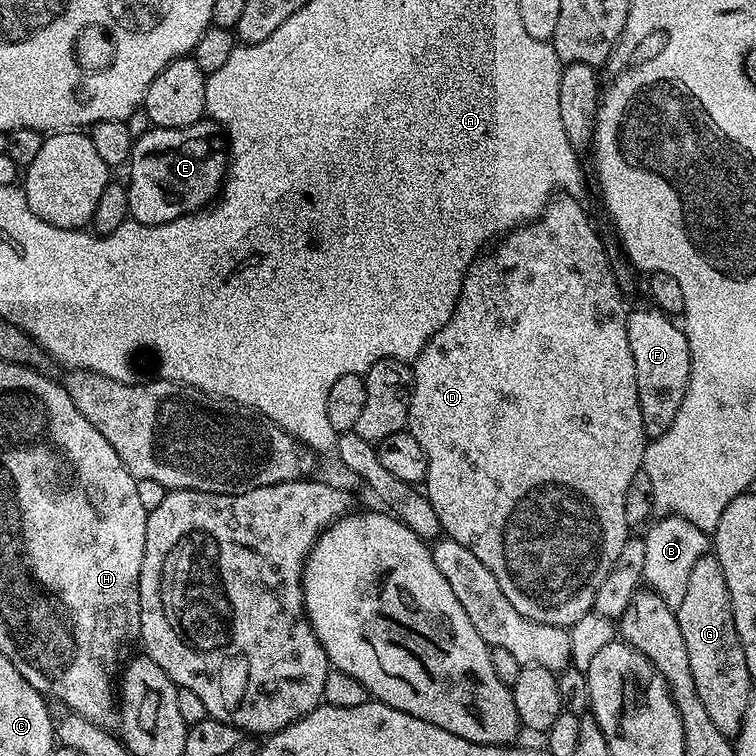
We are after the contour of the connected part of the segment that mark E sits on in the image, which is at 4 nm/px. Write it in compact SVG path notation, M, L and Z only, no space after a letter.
M211 118L181 128L152 127L132 146L126 179L129 217L139 224L165 224L209 207L224 186L229 159L226 137Z

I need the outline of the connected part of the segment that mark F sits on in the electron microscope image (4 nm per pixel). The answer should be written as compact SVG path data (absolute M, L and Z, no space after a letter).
M647 306L648 308L632 308L628 314L628 321L626 322L626 336L630 338L630 354L634 358L634 378L638 378L638 406L642 406L642 422L644 423L645 437L655 438L666 434L666 430L670 430L670 426L674 422L674 418L678 414L678 406L682 406L682 398L686 398L686 390L688 384L692 381L692 345L690 343L690 336L687 331L684 332L676 325L677 321L668 313L660 311L655 306Z

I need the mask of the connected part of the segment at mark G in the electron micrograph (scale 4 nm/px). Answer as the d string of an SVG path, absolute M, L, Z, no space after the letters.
M709 554L694 562L682 606L674 611L678 630L682 630L682 642L686 642L686 654L690 654L690 672L694 674L698 698L702 698L702 706L706 706L706 714L710 714L714 726L718 726L724 736L734 738L746 718L754 677L746 666L744 647L734 626L730 590L716 555Z

